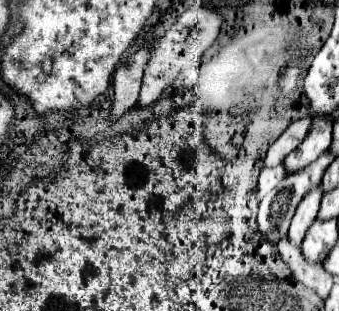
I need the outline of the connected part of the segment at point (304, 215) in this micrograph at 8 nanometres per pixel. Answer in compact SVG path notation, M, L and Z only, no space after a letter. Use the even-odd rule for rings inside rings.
M319 184L319 186L315 186L315 190L309 190L309 194L305 194L301 204L297 206L295 216L291 220L291 226L289 226L289 238L291 238L293 244L297 244L297 246L301 244L305 232L309 230L309 226L317 218L321 198L323 198L323 190L321 190L321 184Z

